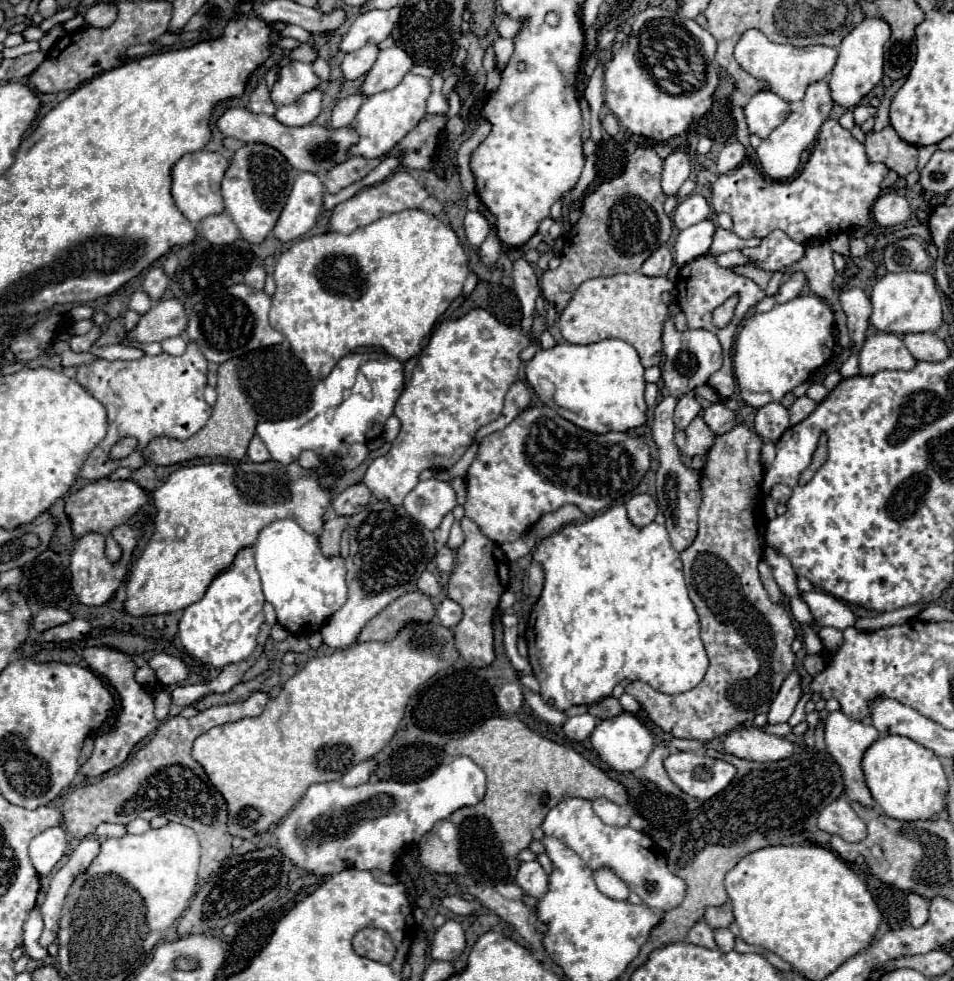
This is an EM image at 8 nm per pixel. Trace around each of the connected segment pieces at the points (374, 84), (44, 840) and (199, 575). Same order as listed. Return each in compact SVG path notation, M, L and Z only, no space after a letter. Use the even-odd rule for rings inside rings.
M389 47L385 51L379 51L375 65L369 69L359 87L359 93L371 97L375 93L393 89L403 79L403 75L409 73L411 67L413 61L409 59L409 55L405 55L405 51L401 51L401 47Z
M61 825L41 831L29 845L29 855L35 871L45 877L51 873L55 863L63 857L67 849L67 833Z
M203 463L193 467L179 467L173 471L161 487L153 491L155 531L141 549L141 555L135 559L129 579L125 583L127 599L123 601L123 611L131 617L151 617L165 615L173 611L185 609L189 603L195 603L209 587L209 579L221 571L221 567L229 567L233 555L247 545L257 541L257 535L263 527L277 519L293 519L305 531L319 533L323 527L323 513L331 505L333 493L321 489L319 475L315 471L303 469L299 463L291 463L281 467L279 463ZM185 527L185 535L177 537L177 529Z

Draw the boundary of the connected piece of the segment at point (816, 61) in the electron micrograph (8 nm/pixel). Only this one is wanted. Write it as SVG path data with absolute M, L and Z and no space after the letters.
M747 29L735 45L733 53L735 61L741 65L743 71L767 83L767 89L779 95L787 103L801 101L807 87L815 81L823 81L837 61L837 49L833 47L795 47L789 44L771 43L759 29Z

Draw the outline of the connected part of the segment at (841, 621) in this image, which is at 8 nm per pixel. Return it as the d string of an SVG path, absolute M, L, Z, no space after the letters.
M809 591L801 593L801 599L809 605L809 611L819 627L835 627L845 629L855 625L853 611L833 595L825 595L823 591Z

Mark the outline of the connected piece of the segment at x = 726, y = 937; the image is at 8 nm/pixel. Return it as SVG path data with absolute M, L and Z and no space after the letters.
M715 929L715 943L721 951L733 951L735 945L735 935L731 933L731 929Z

